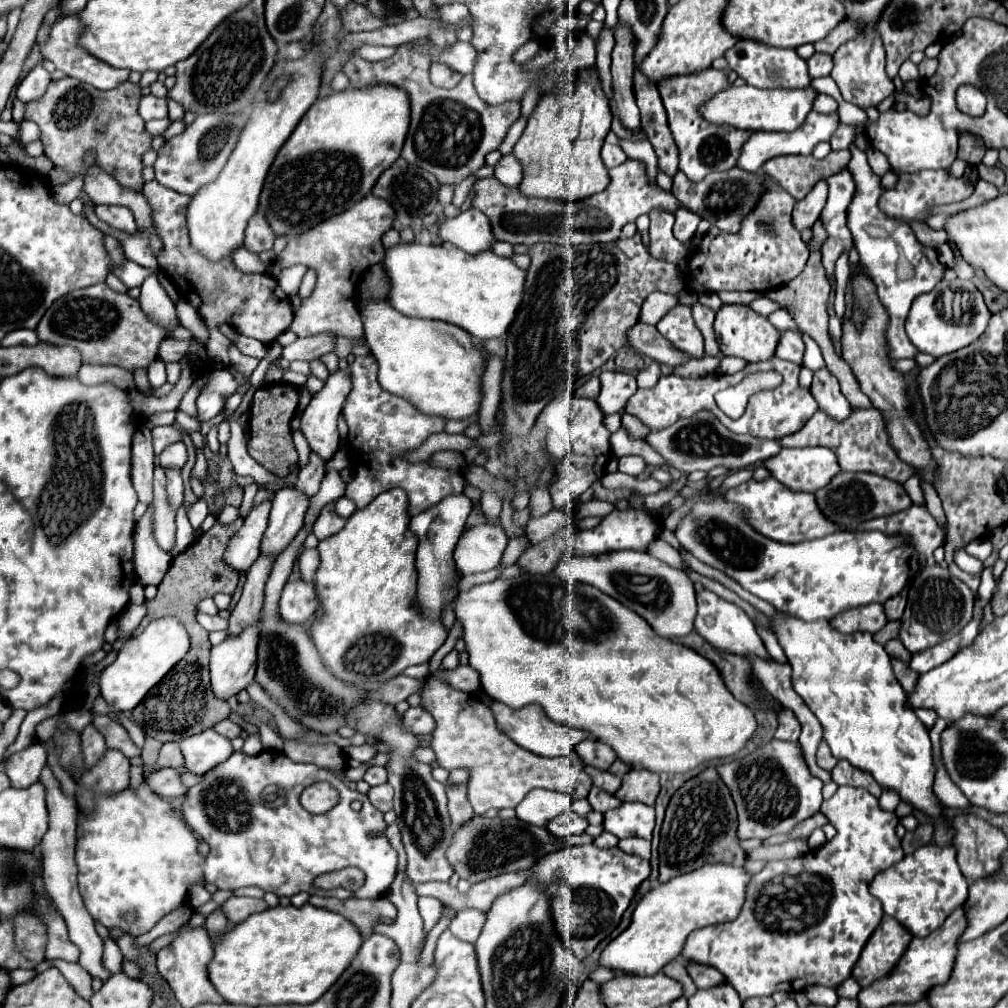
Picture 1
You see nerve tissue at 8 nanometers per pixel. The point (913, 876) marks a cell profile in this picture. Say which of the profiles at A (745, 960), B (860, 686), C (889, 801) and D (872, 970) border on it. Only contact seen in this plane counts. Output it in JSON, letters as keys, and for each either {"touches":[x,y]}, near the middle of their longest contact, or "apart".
{"A":{"touches":[874,877]},"B":{"touches":[940,845]},"C":"apart","D":{"touches":[900,923]}}

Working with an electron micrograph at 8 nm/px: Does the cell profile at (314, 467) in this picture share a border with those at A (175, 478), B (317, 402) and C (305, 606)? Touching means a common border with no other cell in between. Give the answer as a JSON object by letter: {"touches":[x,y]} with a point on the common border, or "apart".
{"A":"apart","B":{"touches":[319,456]},"C":"apart"}

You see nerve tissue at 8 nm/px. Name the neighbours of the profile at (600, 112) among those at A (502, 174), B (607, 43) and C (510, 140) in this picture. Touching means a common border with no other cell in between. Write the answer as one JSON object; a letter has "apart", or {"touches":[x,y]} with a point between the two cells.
{"A":{"touches":[521,168]},"B":{"touches":[600,84]},"C":{"touches":[520,136]}}

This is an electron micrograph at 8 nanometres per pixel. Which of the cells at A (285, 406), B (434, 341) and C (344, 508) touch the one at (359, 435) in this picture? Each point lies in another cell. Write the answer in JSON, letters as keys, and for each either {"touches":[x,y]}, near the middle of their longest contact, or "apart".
{"A":"apart","B":{"touches":[399,394]},"C":{"touches":[352,500]}}

